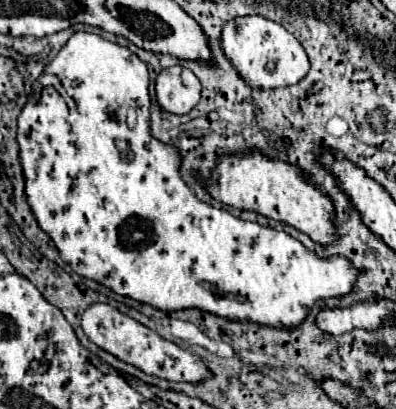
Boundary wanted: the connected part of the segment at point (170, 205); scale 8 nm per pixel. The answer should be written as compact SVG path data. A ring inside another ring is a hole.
M80 31L80 33L74 33L68 39L68 43L60 49L60 53L48 63L46 71L50 71L52 75L56 75L60 79L64 91L68 93L68 97L72 99L74 105L66 103L66 99L62 99L56 89L47 87L43 89L41 98L36 105L28 103L26 107L23 107L20 117L18 117L20 165L22 165L22 173L24 173L24 181L26 181L24 193L26 193L28 205L32 209L40 229L44 233L48 233L48 237L52 239L54 247L58 249L62 261L68 263L72 267L72 271L76 271L78 275L82 275L86 279L102 283L104 287L112 289L118 295L126 295L130 299L136 299L140 303L148 303L148 305L152 305L156 309L162 309L162 311L200 309L204 313L212 313L212 315L218 315L218 317L224 317L224 319L230 319L230 321L250 321L250 323L276 327L276 329L280 329L280 327L282 329L296 329L308 317L308 313L310 313L310 309L314 307L316 301L328 299L328 297L344 297L344 295L352 293L360 271L352 265L352 261L348 257L344 257L344 255L334 255L334 257L328 257L328 259L320 257L320 255L312 253L310 249L306 249L298 239L290 237L284 231L276 231L272 227L264 227L264 225L258 225L258 223L252 223L252 221L242 221L242 219L230 215L224 209L214 209L212 205L196 199L192 189L180 177L182 153L176 147L158 141L150 133L150 93L148 93L150 77L148 77L148 67L128 47L106 41L100 35ZM130 109L136 111L134 127L130 127L128 121L126 121L128 119L126 115L128 115Z

